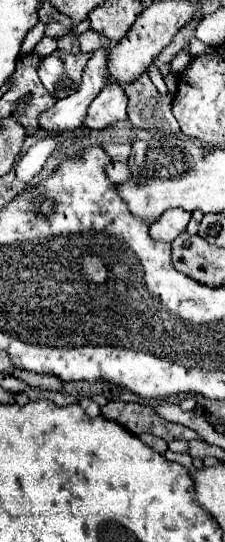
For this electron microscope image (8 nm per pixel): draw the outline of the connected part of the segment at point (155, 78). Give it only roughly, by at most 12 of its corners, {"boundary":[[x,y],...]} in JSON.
{"boundary":[[154,65],[148,68],[151,81],[161,94],[168,93],[162,75]]}

